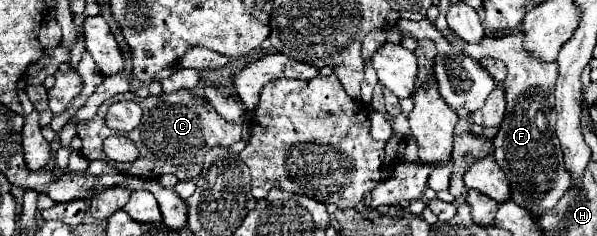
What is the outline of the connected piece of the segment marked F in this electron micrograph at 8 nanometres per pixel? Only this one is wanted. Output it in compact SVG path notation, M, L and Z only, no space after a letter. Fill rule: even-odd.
M445 31L443 35L473 59L495 59L507 65L507 77L503 81L507 111L501 129L493 139L493 157L509 179L511 201L531 211L535 219L541 219L545 211L557 205L559 197L571 185L571 175L565 169L563 153L555 137L553 87L557 79L557 65L535 61L535 57L523 49L523 33L511 33L499 39L485 37L479 45L463 45L463 41L459 41L459 37L455 37L451 31Z

